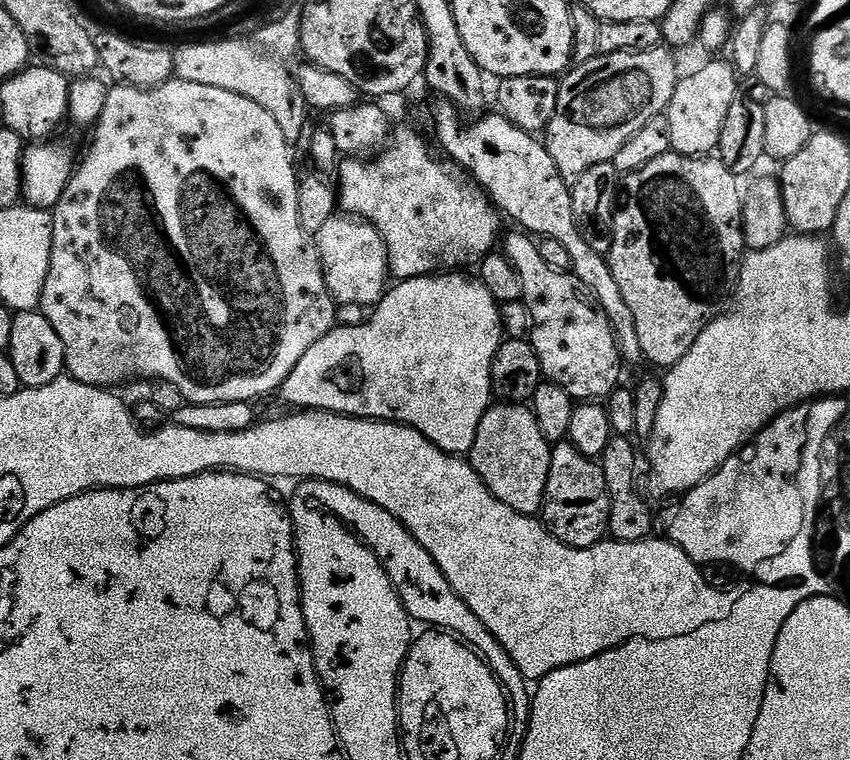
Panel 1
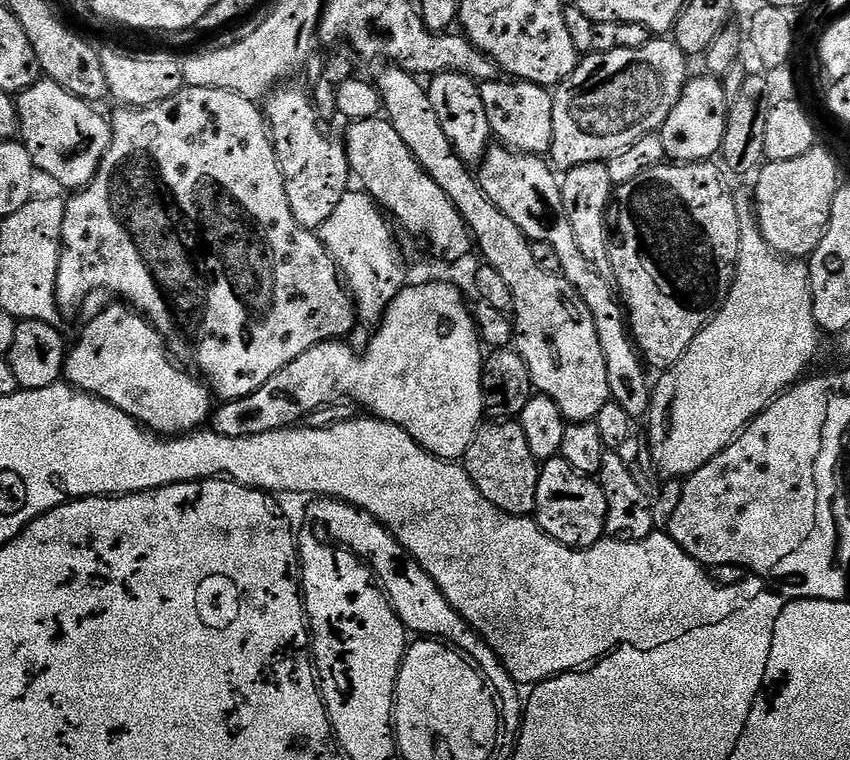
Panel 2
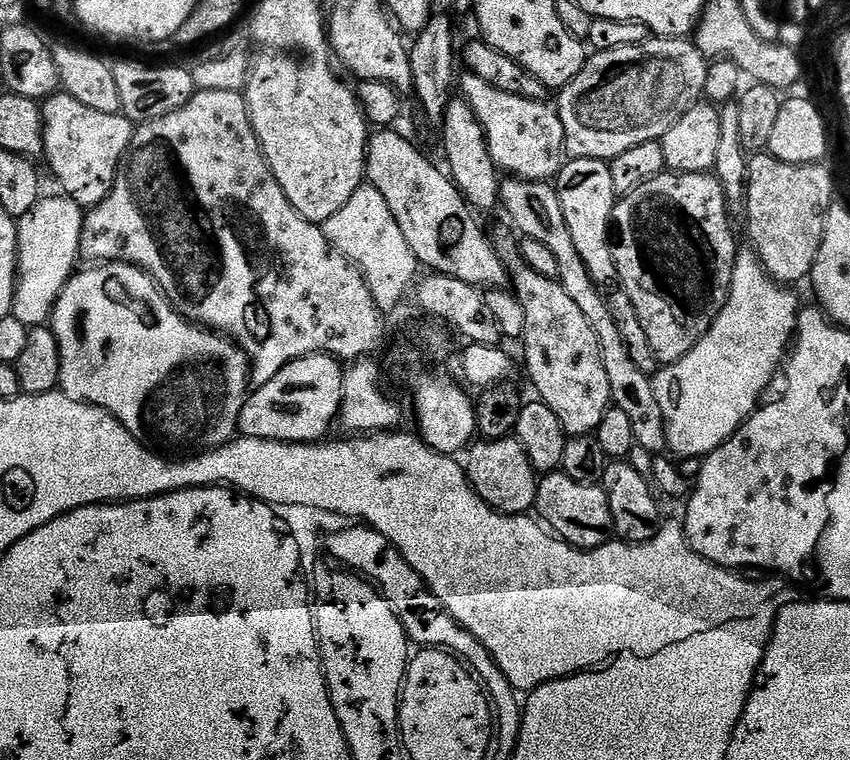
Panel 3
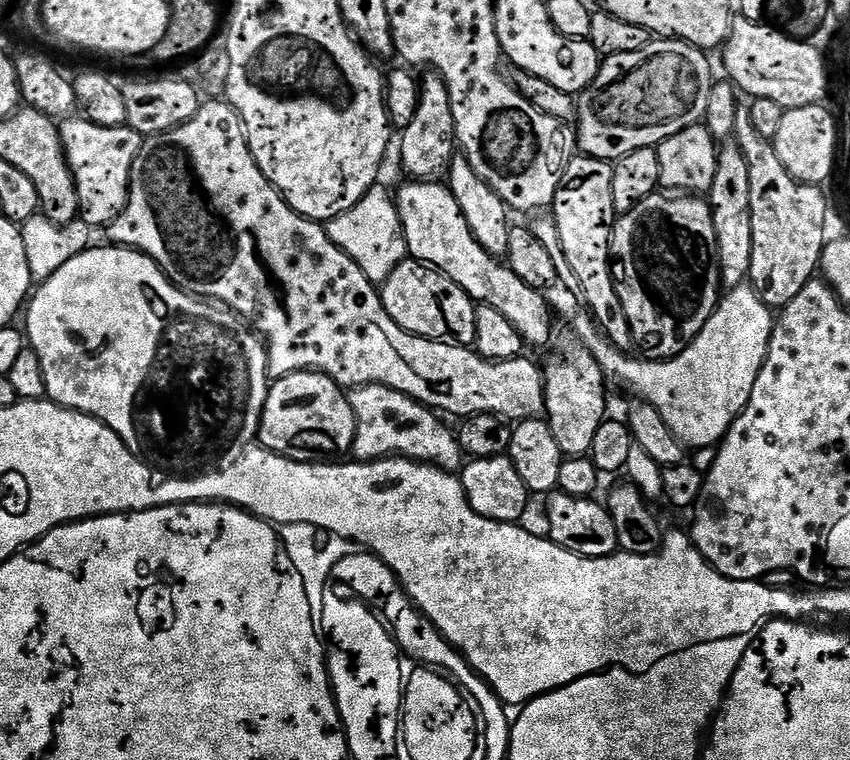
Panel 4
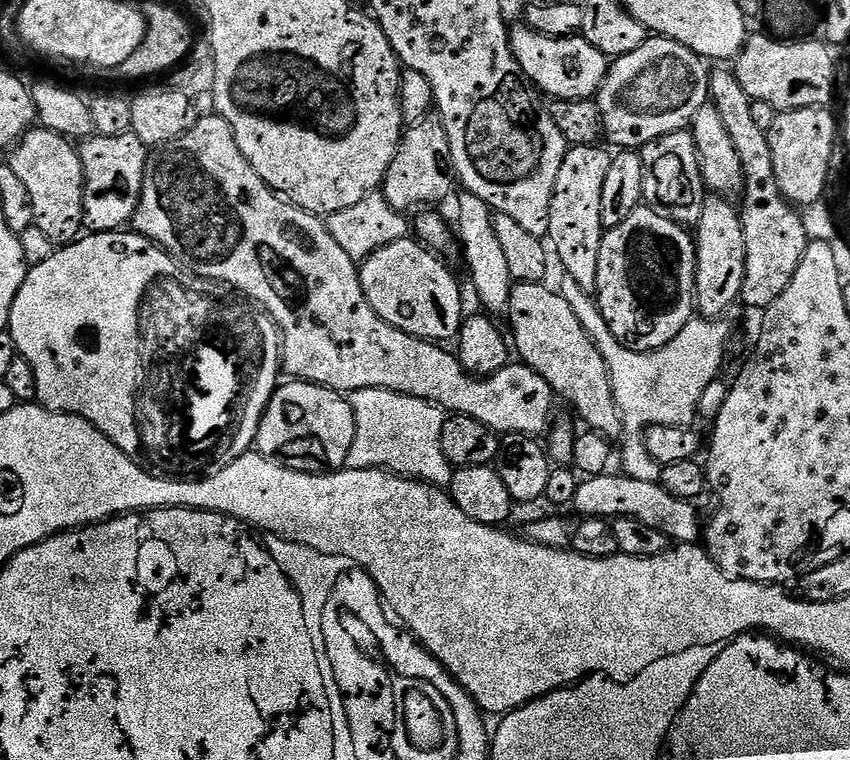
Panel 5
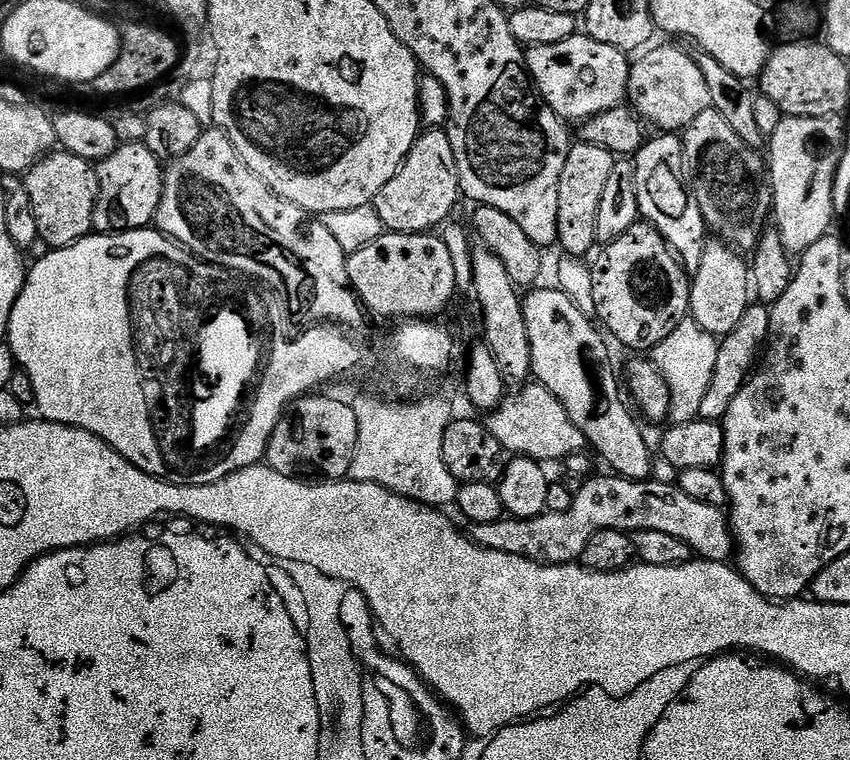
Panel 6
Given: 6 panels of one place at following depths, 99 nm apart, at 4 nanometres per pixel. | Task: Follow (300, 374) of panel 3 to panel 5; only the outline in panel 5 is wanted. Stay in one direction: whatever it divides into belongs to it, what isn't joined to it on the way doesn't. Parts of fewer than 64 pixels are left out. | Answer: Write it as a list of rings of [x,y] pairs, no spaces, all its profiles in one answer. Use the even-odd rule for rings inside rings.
[[[295,378],[287,382],[281,383],[270,398],[260,420],[255,451],[294,471],[313,474],[341,471],[348,463],[356,433],[351,403],[341,393],[321,384]]]

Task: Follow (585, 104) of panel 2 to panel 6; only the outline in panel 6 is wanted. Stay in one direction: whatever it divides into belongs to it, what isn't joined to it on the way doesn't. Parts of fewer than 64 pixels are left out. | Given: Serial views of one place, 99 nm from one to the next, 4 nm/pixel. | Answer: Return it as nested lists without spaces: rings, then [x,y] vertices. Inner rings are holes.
[[[651,48],[628,69],[626,100],[641,121],[649,125],[657,124],[660,127],[657,129],[672,134],[687,128],[694,118],[698,118],[698,114],[709,111],[710,90],[706,90],[706,78],[702,78],[702,70],[698,70],[687,51],[683,52],[680,48]]]

